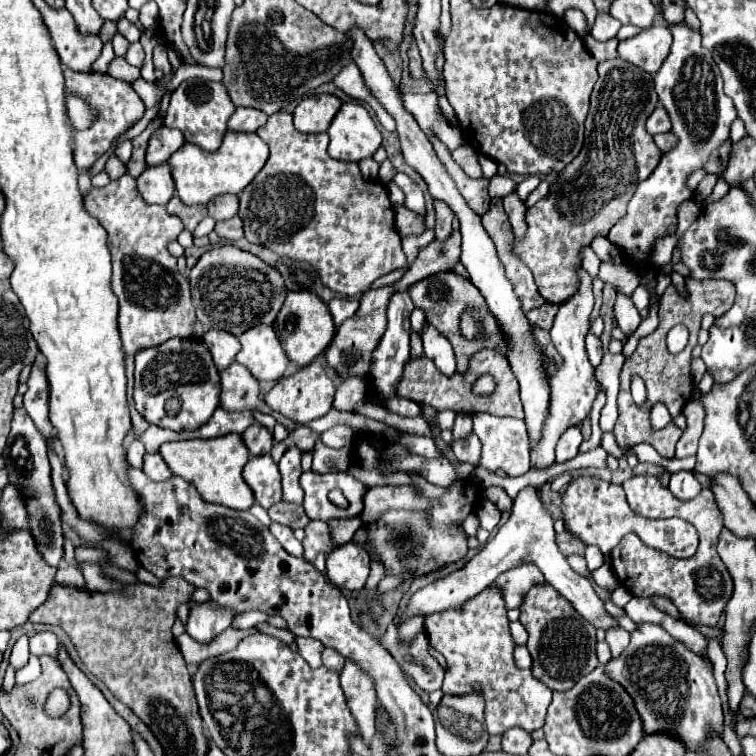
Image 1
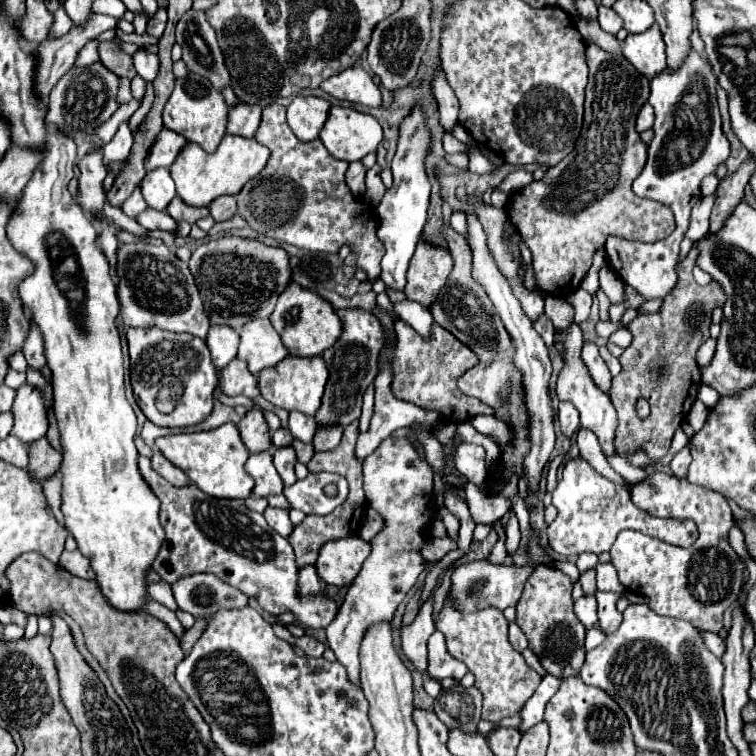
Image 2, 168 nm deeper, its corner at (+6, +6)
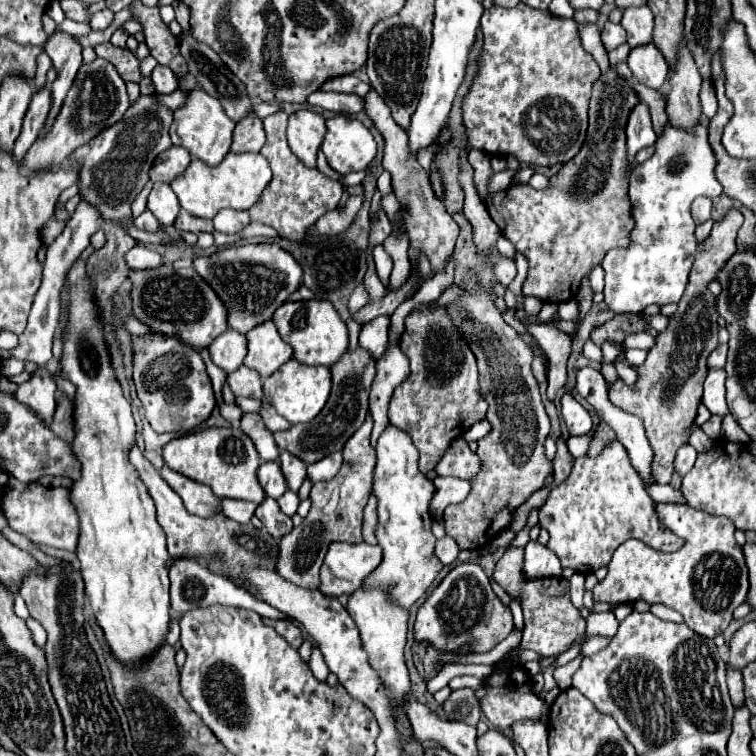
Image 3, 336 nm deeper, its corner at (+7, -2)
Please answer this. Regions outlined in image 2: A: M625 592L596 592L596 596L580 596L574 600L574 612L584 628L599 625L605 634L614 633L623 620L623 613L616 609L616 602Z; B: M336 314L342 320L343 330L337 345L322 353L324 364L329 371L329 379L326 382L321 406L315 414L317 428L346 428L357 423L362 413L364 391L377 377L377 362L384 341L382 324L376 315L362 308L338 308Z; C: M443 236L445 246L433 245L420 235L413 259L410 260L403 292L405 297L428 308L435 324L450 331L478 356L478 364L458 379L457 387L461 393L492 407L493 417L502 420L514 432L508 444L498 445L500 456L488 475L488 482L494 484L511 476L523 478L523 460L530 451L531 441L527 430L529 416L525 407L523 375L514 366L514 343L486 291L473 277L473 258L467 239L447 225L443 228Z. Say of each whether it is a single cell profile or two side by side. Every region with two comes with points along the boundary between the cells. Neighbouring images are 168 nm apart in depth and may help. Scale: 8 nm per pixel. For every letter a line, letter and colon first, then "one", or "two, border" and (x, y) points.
A: two, border (595, 596), (597, 610), (598, 624)
B: one
C: two, border (446, 244), (452, 257), (452, 268), (429, 308)

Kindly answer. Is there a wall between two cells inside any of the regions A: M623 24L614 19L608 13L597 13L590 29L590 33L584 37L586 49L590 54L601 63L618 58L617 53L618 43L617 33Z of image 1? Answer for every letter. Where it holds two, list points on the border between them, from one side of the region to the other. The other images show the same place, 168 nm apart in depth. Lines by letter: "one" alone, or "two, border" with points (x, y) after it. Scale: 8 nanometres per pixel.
A: two, border (589, 34), (601, 42), (613, 36), (616, 37)

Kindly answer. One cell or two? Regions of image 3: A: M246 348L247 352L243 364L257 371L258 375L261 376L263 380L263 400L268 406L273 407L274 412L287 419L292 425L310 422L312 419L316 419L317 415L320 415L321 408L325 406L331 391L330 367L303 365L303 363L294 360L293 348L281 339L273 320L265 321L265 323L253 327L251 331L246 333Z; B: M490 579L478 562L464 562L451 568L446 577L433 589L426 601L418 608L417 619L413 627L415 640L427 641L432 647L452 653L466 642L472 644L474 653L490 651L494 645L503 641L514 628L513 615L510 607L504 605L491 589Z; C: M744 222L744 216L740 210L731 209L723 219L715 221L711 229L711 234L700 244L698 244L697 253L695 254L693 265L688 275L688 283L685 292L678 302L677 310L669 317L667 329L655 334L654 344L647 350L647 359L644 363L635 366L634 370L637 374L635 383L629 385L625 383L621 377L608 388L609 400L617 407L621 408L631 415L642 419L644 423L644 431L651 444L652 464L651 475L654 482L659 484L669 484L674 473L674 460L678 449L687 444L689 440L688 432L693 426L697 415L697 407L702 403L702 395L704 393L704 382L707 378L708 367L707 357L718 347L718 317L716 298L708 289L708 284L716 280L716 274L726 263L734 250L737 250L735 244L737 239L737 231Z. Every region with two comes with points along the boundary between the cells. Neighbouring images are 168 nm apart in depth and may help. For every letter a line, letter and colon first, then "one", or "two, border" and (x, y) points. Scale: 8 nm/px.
A: two, border (292, 358), (277, 368), (263, 380)
B: one
C: one

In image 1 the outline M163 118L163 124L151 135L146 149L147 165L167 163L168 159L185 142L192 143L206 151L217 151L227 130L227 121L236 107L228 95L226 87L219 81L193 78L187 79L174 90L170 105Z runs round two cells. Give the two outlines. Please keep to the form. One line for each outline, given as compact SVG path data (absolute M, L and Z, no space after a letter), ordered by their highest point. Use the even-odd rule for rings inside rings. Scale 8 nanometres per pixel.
M193 78L187 79L174 90L170 105L163 118L163 125L182 132L185 142L192 143L206 151L217 151L227 130L227 121L236 107L228 95L226 87L219 81Z
M160 125L151 135L146 149L145 160L147 165L167 163L168 159L184 145L185 137L176 128Z

